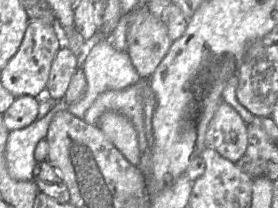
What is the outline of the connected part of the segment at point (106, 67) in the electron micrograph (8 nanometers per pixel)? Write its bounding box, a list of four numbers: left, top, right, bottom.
[67,38,141,119]

